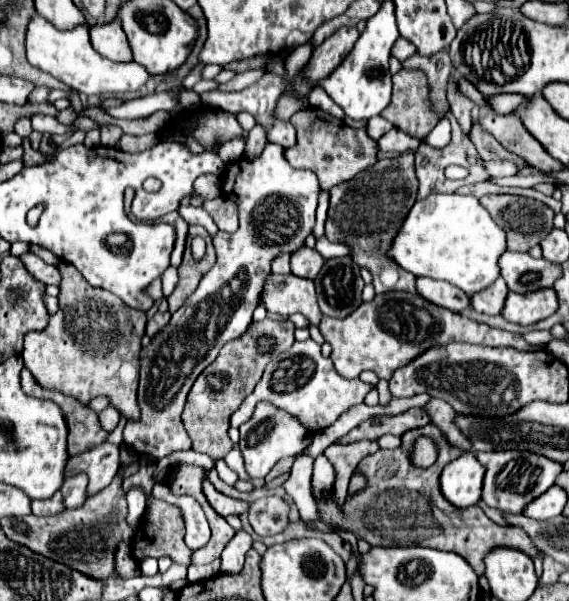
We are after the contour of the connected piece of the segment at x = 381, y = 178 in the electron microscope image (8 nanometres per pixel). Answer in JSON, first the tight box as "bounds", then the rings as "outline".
{"bounds":[326,153,418,293],"outline":[[[402,153],[396,159],[378,161],[374,167],[358,173],[354,179],[330,189],[326,237],[336,243],[346,243],[346,247],[350,247],[350,257],[360,267],[370,269],[374,275],[376,293],[384,291],[380,271],[384,267],[396,269],[394,261],[388,259],[388,249],[392,247],[408,211],[416,203],[418,189],[406,189],[406,181],[406,153]]]}

